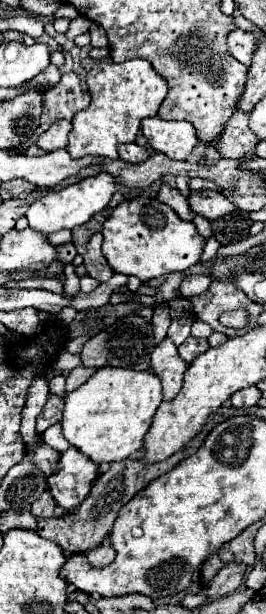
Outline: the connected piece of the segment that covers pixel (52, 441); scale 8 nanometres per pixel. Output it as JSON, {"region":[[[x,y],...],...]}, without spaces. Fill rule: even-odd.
{"region":[[[60,423],[48,427],[48,429],[42,433],[42,441],[46,441],[46,443],[48,443],[52,449],[56,449],[58,453],[64,453],[64,451],[70,447],[70,443],[68,443],[68,441],[64,439],[64,435],[62,435]]]}

